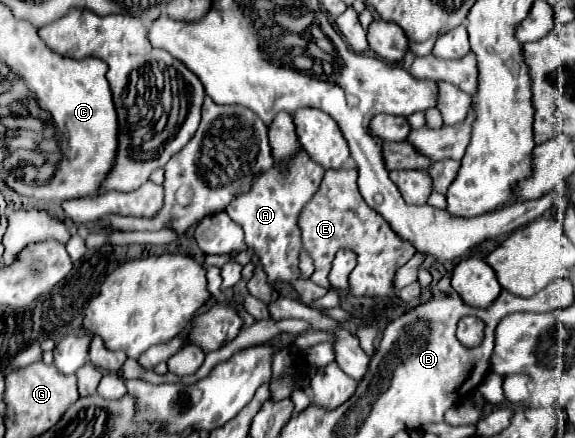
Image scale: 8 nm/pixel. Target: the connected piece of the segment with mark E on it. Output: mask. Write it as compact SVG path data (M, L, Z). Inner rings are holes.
M352 157L339 170L327 170L321 187L299 215L303 249L315 261L311 281L327 289L327 275L335 253L339 249L351 249L357 253L357 267L348 280L348 292L357 297L393 297L393 277L415 255L415 249L411 243L401 241L377 211L367 207L359 195L357 179L358 170Z

